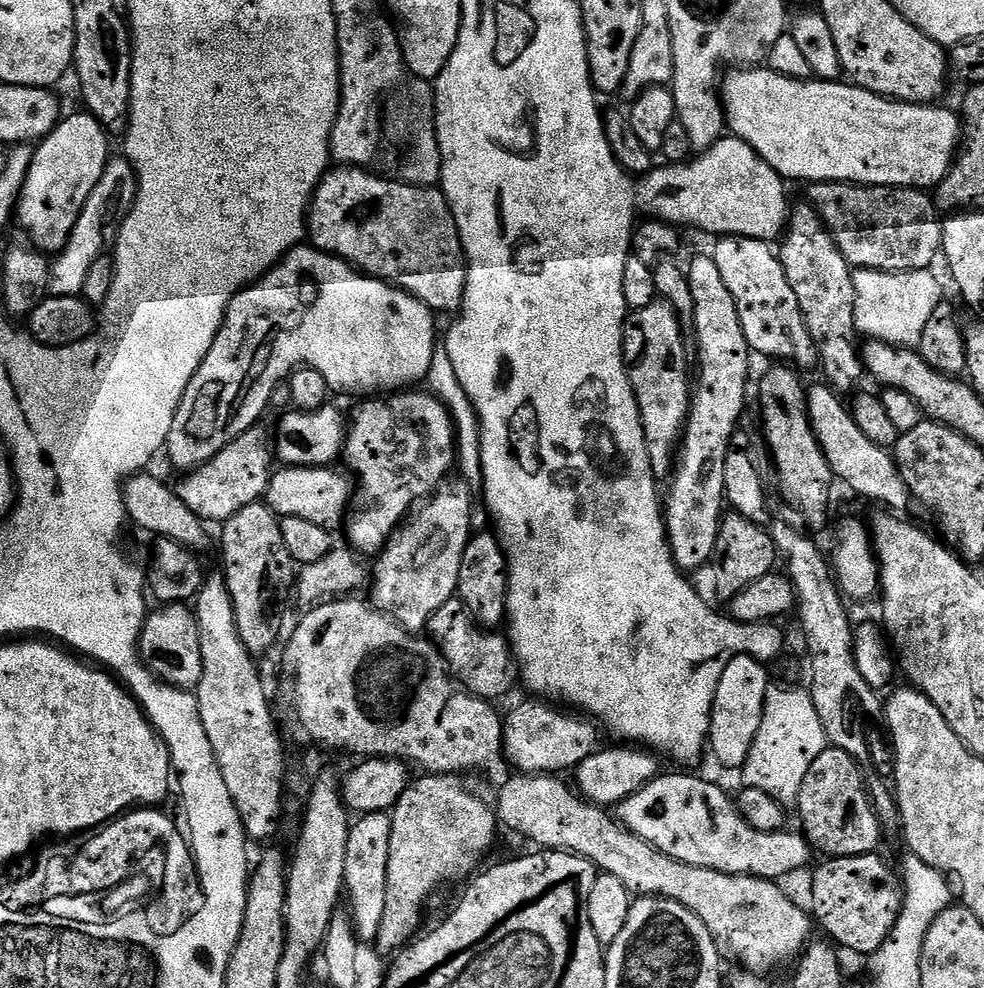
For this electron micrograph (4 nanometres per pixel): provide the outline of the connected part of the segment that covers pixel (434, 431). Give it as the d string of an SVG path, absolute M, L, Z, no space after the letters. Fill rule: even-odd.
M405 390L387 398L361 399L352 416L350 412L350 419L346 424L342 460L343 463L348 463L347 471L354 477L354 504L355 507L356 504L360 507L356 513L351 513L347 521L347 543L353 552L364 558L372 558L381 553L393 532L405 522L409 513L421 502L428 500L436 488L449 479L451 472L448 471L451 468L453 471L458 464L456 426L447 404L443 404L427 390L416 391L420 390Z

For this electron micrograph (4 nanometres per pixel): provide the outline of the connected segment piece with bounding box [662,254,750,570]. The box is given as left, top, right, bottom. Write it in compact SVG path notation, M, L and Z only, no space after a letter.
M711 255L696 256L686 264L686 275L690 282L690 294L694 294L694 335L696 348L700 351L700 377L695 377L694 391L688 406L688 422L684 425L682 443L678 448L680 461L676 464L676 473L672 476L672 489L666 492L663 505L664 523L668 530L668 545L672 548L672 558L681 570L700 568L713 559L720 522L726 512L724 495L724 475L729 452L733 451L732 439L736 436L736 427L740 424L740 415L744 412L744 399L748 396L748 356L750 349L742 322L738 322L738 310L714 266Z

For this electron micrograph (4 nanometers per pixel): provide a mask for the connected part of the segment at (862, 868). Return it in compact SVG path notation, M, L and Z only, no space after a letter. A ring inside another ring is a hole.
M880 854L866 856L837 856L823 861L820 869L813 871L814 906L811 915L815 923L820 924L833 936L841 949L849 948L852 952L871 954L880 949L882 942L892 933L892 927L904 907L904 890L899 875L892 873L892 868L880 857Z

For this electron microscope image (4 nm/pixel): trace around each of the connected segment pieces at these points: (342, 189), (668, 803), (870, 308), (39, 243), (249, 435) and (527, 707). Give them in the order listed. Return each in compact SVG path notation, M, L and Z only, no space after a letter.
M336 166L325 172L312 194L312 203L308 205L307 239L311 247L319 252L328 252L364 275L385 280L392 287L400 288L422 301L433 313L455 313L464 303L468 265L448 200L439 187L418 188L397 180L371 176L368 170L360 166Z
M657 775L655 780L642 786L633 796L628 796L618 806L618 819L629 832L638 838L650 842L662 854L674 858L678 862L686 862L690 866L702 866L706 870L718 870L722 874L734 874L735 876L757 876L763 880L779 882L783 875L792 870L809 867L808 859L814 856L803 835L796 836L789 830L778 832L763 832L754 830L742 818L737 801L732 800L716 784L703 780L700 776L664 776Z
M862 268L852 273L854 322L857 333L868 340L881 340L895 348L916 350L935 308L942 303L935 271L875 272Z
M80 110L77 116L65 115L54 131L39 141L18 205L18 220L20 216L20 224L28 231L27 239L33 248L45 254L59 254L66 246L82 214L82 206L86 206L86 198L98 186L98 178L102 178L110 159L107 135L96 117Z
M263 426L248 428L237 440L230 441L218 454L214 454L207 464L191 469L178 487L178 495L199 520L223 522L238 514L238 510L267 497L273 471L274 448L270 443L269 429L267 432Z
M528 698L525 704L520 704L516 712L506 716L504 726L504 742L502 745L503 755L508 755L512 759L512 764L516 767L515 771L520 774L564 774L567 770L574 770L586 757L597 751L596 728L597 725L591 719L583 718L579 720L576 716L567 716L564 712L559 712L556 708L551 708L548 704L543 704L543 699Z

